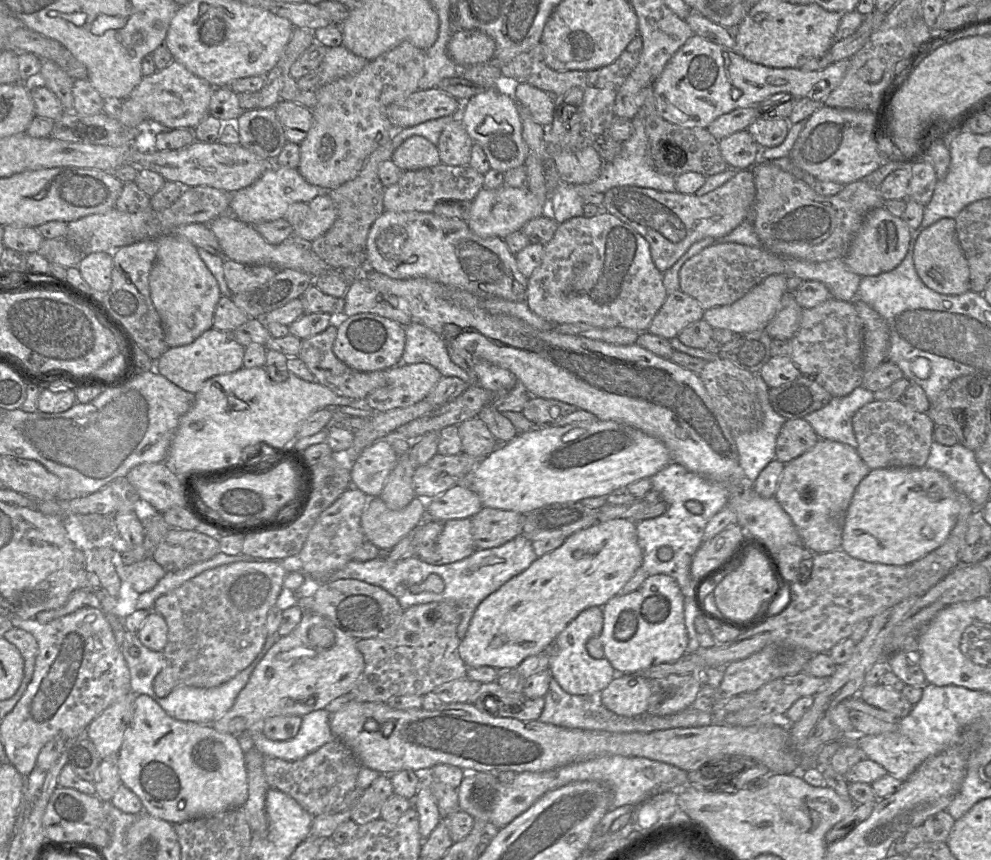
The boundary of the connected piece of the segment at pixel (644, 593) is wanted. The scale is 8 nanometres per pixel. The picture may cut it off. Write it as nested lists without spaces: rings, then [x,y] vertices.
[[[666,574],[648,576],[634,592],[614,596],[602,607],[604,621],[601,634],[586,644],[589,655],[595,659],[607,659],[618,675],[635,674],[655,665],[677,661],[687,653],[688,645],[684,598],[676,580]]]

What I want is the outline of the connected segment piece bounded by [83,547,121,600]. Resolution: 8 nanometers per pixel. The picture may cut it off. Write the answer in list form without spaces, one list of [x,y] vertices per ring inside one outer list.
[[[99,547],[83,552],[85,555],[87,572],[117,600],[121,580],[113,565],[115,550],[110,547]]]

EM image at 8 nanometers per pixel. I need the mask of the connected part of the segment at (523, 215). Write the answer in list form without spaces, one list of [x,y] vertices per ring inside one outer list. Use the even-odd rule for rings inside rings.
[[[502,185],[497,189],[482,188],[472,200],[467,224],[470,230],[482,238],[504,239],[509,234],[520,231],[531,219],[548,212],[547,204],[541,205],[536,195],[528,188],[513,188]]]

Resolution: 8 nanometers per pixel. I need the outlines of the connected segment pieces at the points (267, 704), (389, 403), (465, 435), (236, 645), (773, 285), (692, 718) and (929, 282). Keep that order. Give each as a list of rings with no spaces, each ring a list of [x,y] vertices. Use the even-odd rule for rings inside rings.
[[[303,612],[297,627],[288,635],[279,637],[255,667],[231,709],[211,723],[211,726],[220,733],[238,736],[260,729],[261,724],[271,717],[303,717],[325,709],[332,701],[351,691],[363,673],[364,658],[356,643],[356,639],[347,635],[329,619]],[[313,626],[329,628],[335,635],[334,645],[330,648],[312,645],[308,639],[308,631]]]
[[[399,363],[386,371],[386,384],[365,398],[374,412],[404,408],[425,399],[442,374],[427,363]]]
[[[477,417],[458,425],[458,432],[462,452],[475,458],[485,458],[499,445],[487,426]]]
[[[275,560],[239,561],[206,570],[159,597],[154,603],[153,611],[164,618],[168,635],[163,649],[165,666],[153,682],[155,694],[163,698],[179,686],[216,687],[247,668],[266,642],[268,634],[265,623],[268,612],[285,601],[283,582],[287,573]]]
[[[782,274],[771,275],[734,303],[706,310],[702,319],[712,328],[731,330],[735,334],[763,330],[775,316],[782,296],[787,292],[787,277]]]
[[[553,677],[550,679],[549,689],[544,699],[544,709],[538,720],[543,723],[570,729],[608,731],[614,733],[653,732],[671,728],[698,727],[709,725],[714,722],[714,714],[712,711],[698,710],[692,707],[667,716],[618,716],[606,709],[597,697],[572,695],[565,692]]]
[[[942,218],[927,227],[914,248],[914,267],[921,281],[933,291],[944,295],[960,295],[970,290],[968,261],[958,242],[953,218]]]

